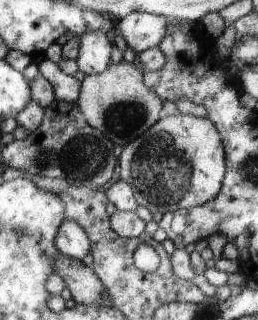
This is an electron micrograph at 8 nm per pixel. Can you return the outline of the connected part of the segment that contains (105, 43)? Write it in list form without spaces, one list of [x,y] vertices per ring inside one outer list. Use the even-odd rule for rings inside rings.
[[[84,32],[76,59],[78,69],[86,76],[94,76],[111,65],[111,49],[114,42],[109,33]]]

